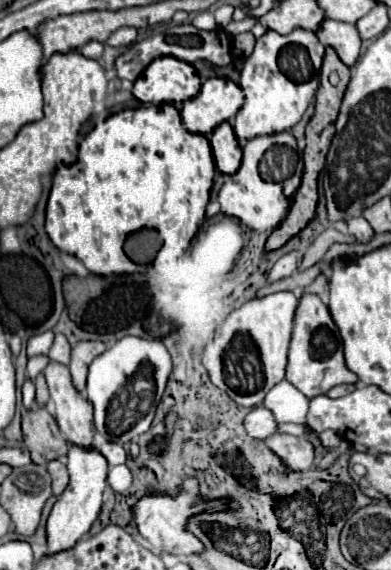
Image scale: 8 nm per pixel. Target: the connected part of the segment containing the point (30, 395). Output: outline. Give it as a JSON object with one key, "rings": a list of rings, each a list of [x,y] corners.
{"rings":[[[26,381],[22,385],[22,405],[24,405],[24,409],[34,407],[34,383],[32,381]]]}

